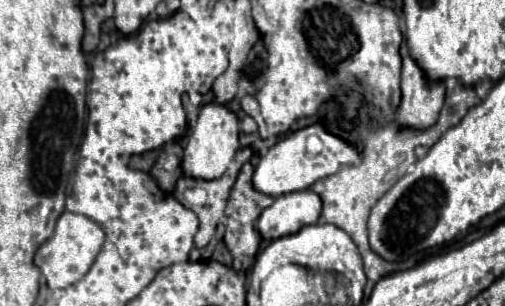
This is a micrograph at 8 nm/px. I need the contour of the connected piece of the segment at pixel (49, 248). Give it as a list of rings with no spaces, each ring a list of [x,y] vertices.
[[[63,212],[55,224],[53,236],[47,238],[35,254],[35,264],[41,270],[43,282],[55,290],[55,288],[67,288],[75,282],[79,282],[89,268],[95,262],[97,252],[101,250],[105,242],[105,232],[101,230],[101,226],[97,222],[93,222],[91,218],[85,218],[83,214],[73,214],[73,212]]]

